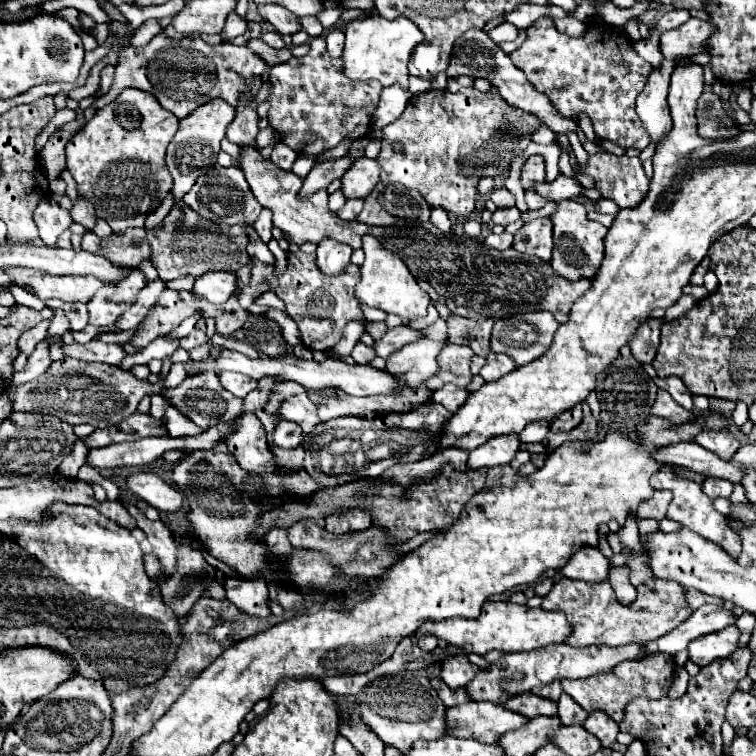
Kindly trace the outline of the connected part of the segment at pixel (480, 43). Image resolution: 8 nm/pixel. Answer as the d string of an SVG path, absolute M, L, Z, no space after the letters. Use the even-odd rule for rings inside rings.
M472 28L470 32L464 32L456 44L454 44L454 52L450 56L450 64L448 64L448 70L446 70L448 78L454 78L454 76L460 76L460 74L468 74L472 78L484 78L488 80L492 86L498 88L500 96L512 106L512 108L520 108L528 114L534 114L538 116L548 128L552 128L554 132L558 134L564 134L566 130L574 130L574 122L572 120L566 120L566 116L558 116L558 112L554 112L554 106L550 104L548 96L538 92L528 80L526 80L526 74L516 68L510 60L510 56L494 42L490 40L488 32L484 30L476 30Z

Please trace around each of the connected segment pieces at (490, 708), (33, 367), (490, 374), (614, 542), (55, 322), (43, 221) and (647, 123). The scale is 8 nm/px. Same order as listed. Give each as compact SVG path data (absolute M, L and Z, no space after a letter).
M466 702L446 710L450 736L474 738L482 744L496 744L498 736L522 728L528 718L490 702Z
M40 342L40 344L36 346L36 350L32 352L32 356L28 356L26 366L24 366L20 372L16 372L16 374L12 376L12 380L10 380L10 384L8 384L8 386L26 384L26 382L30 382L30 380L38 378L40 374L44 374L44 372L48 370L48 366L50 366L48 350L50 350L50 346L48 346L48 344L44 344L44 342Z
M488 354L486 356L486 366L480 370L480 376L486 382L494 382L500 376L512 372L514 368L516 368L516 364L506 354Z
M630 514L628 520L626 520L626 524L624 524L624 528L620 532L608 536L608 544L614 550L614 554L620 552L620 548L622 548L620 544L626 544L626 546L634 548L636 552L640 552L640 532L638 532L636 522L638 522L636 514Z
M56 314L56 316L52 318L52 326L50 326L50 332L48 332L48 334L60 334L60 336L62 336L66 330L70 330L68 318L62 316L62 314Z
M44 198L38 208L34 210L34 222L40 230L40 238L46 242L48 248L54 248L58 236L70 228L72 218L70 212L60 208L54 200Z
M662 60L660 66L652 68L650 82L646 82L646 88L636 100L636 112L654 142L660 142L672 124L670 108L666 102L672 70L674 60Z

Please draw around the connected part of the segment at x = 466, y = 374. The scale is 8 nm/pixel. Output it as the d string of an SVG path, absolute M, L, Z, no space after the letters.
M446 344L438 354L438 372L430 380L424 380L424 384L430 390L438 390L448 382L456 386L468 386L472 380L472 374L470 374L472 354L474 352L468 346Z

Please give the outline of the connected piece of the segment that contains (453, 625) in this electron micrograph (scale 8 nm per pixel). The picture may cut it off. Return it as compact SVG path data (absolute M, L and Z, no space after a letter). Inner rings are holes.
M486 600L482 606L482 614L474 620L444 620L444 622L430 622L424 624L418 632L418 636L434 634L452 646L462 648L468 654L486 654L490 650L500 652L530 652L536 648L544 648L550 644L562 644L570 636L570 624L566 620L564 612L550 612L544 608L528 608L514 602L494 602Z

